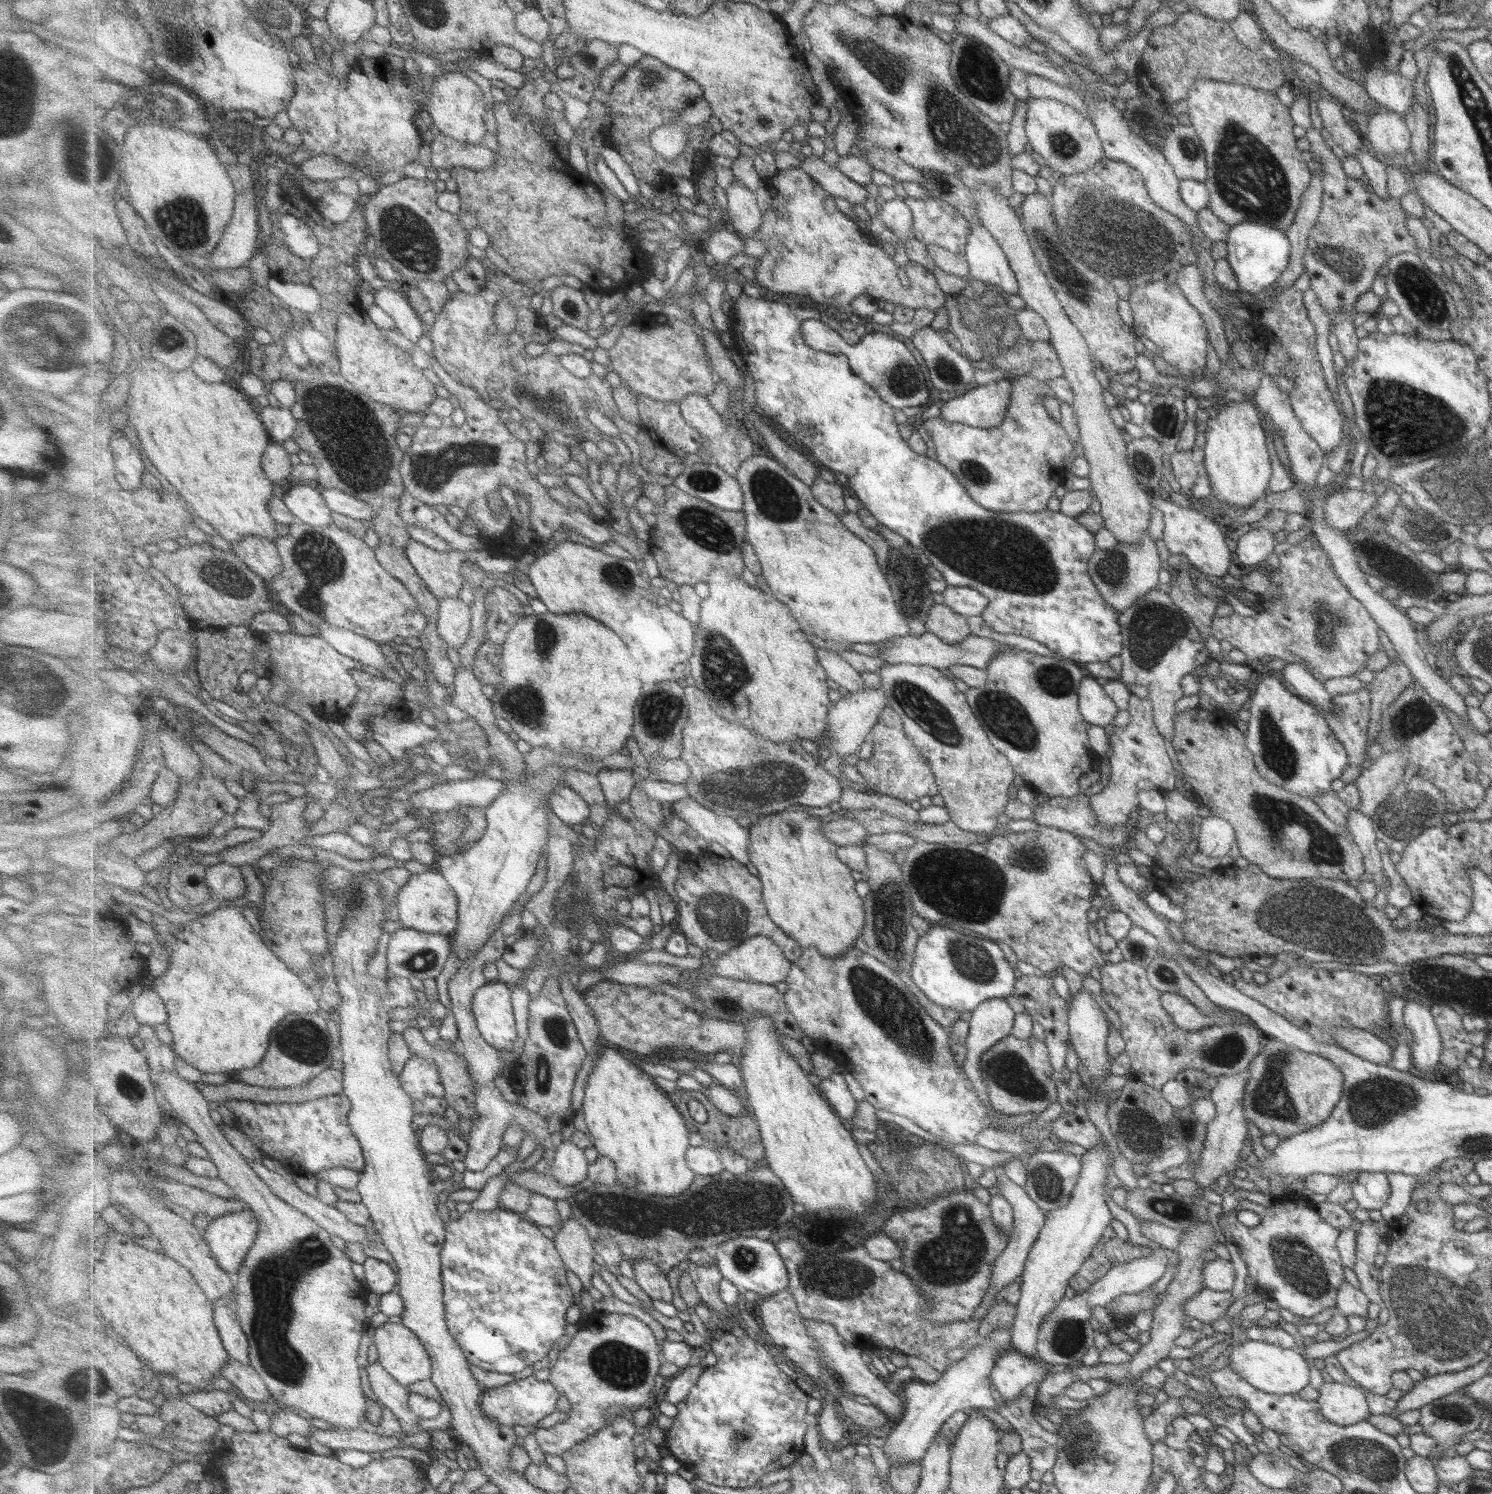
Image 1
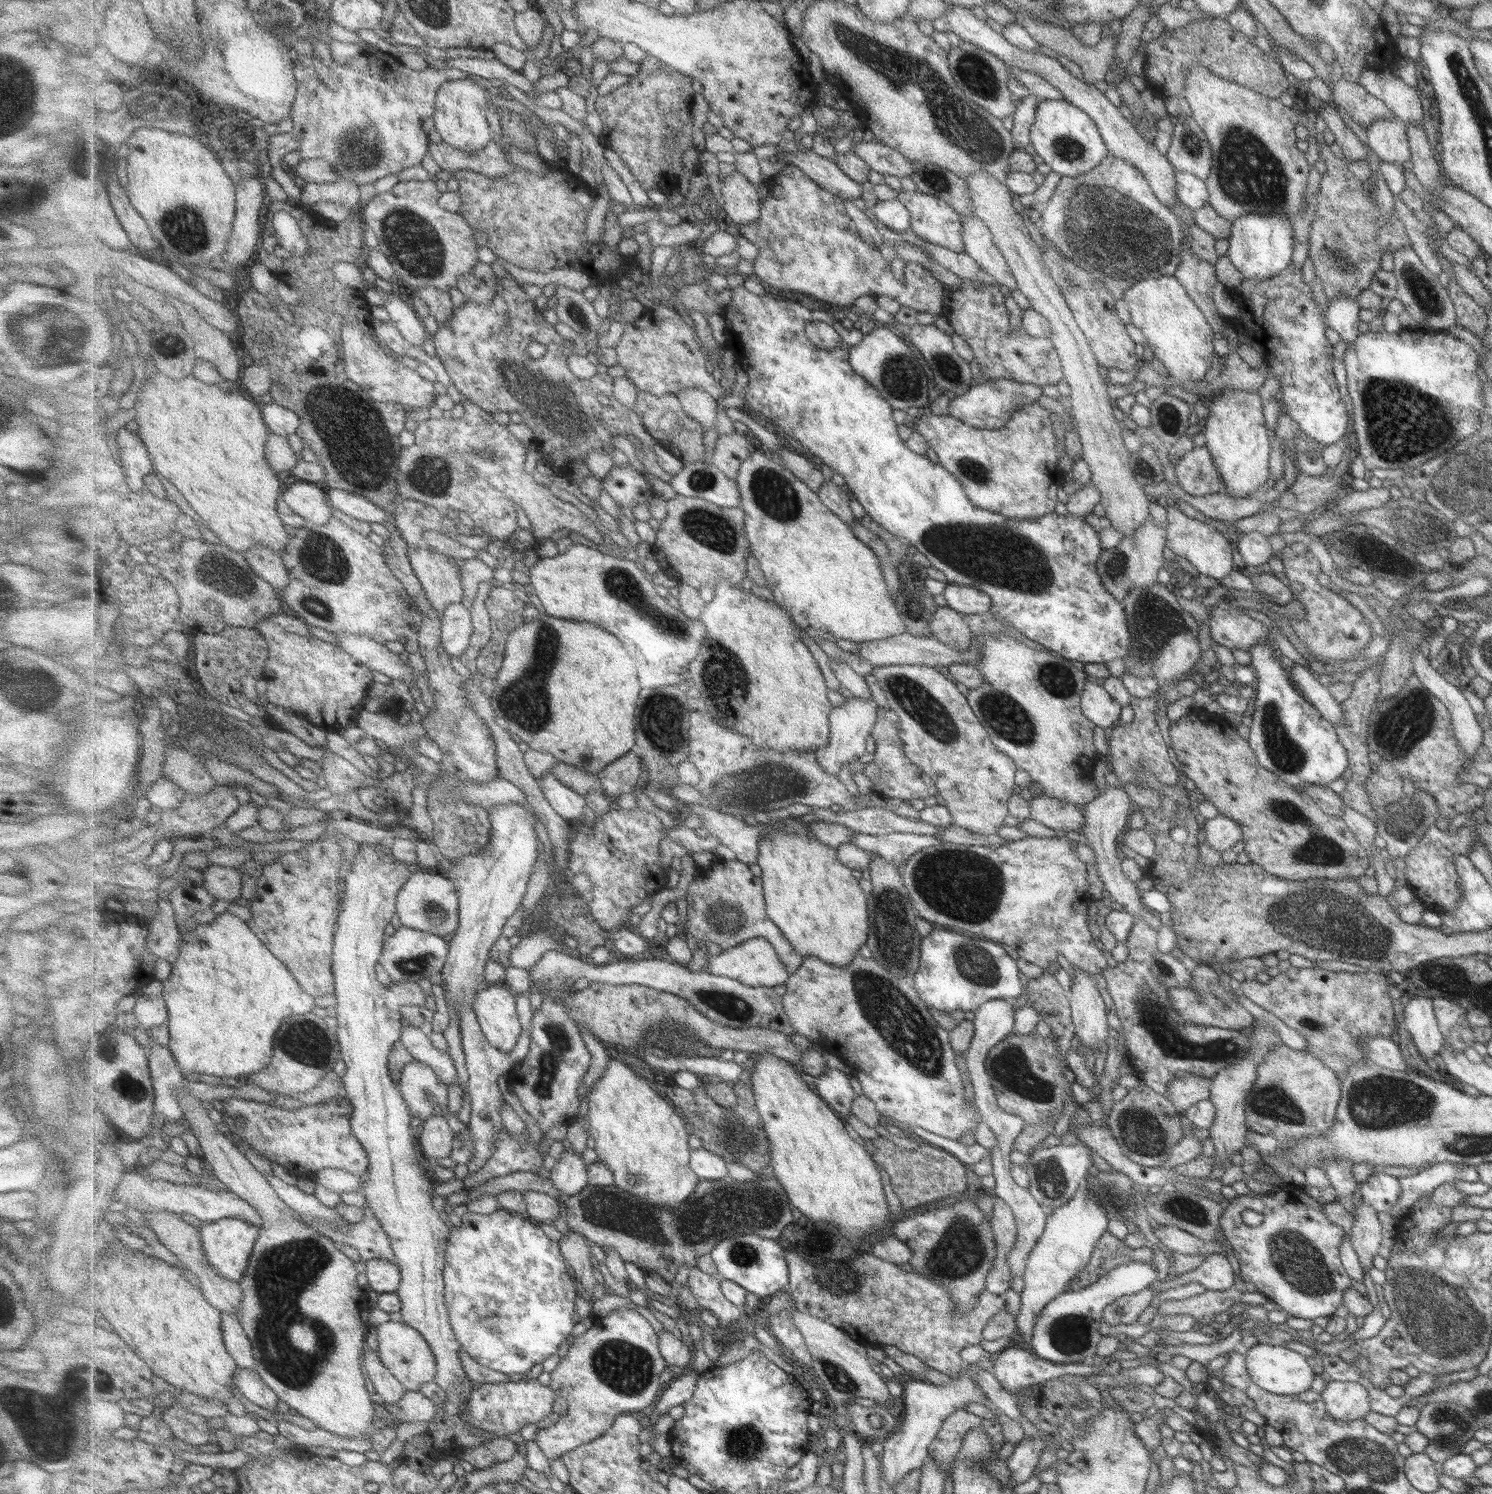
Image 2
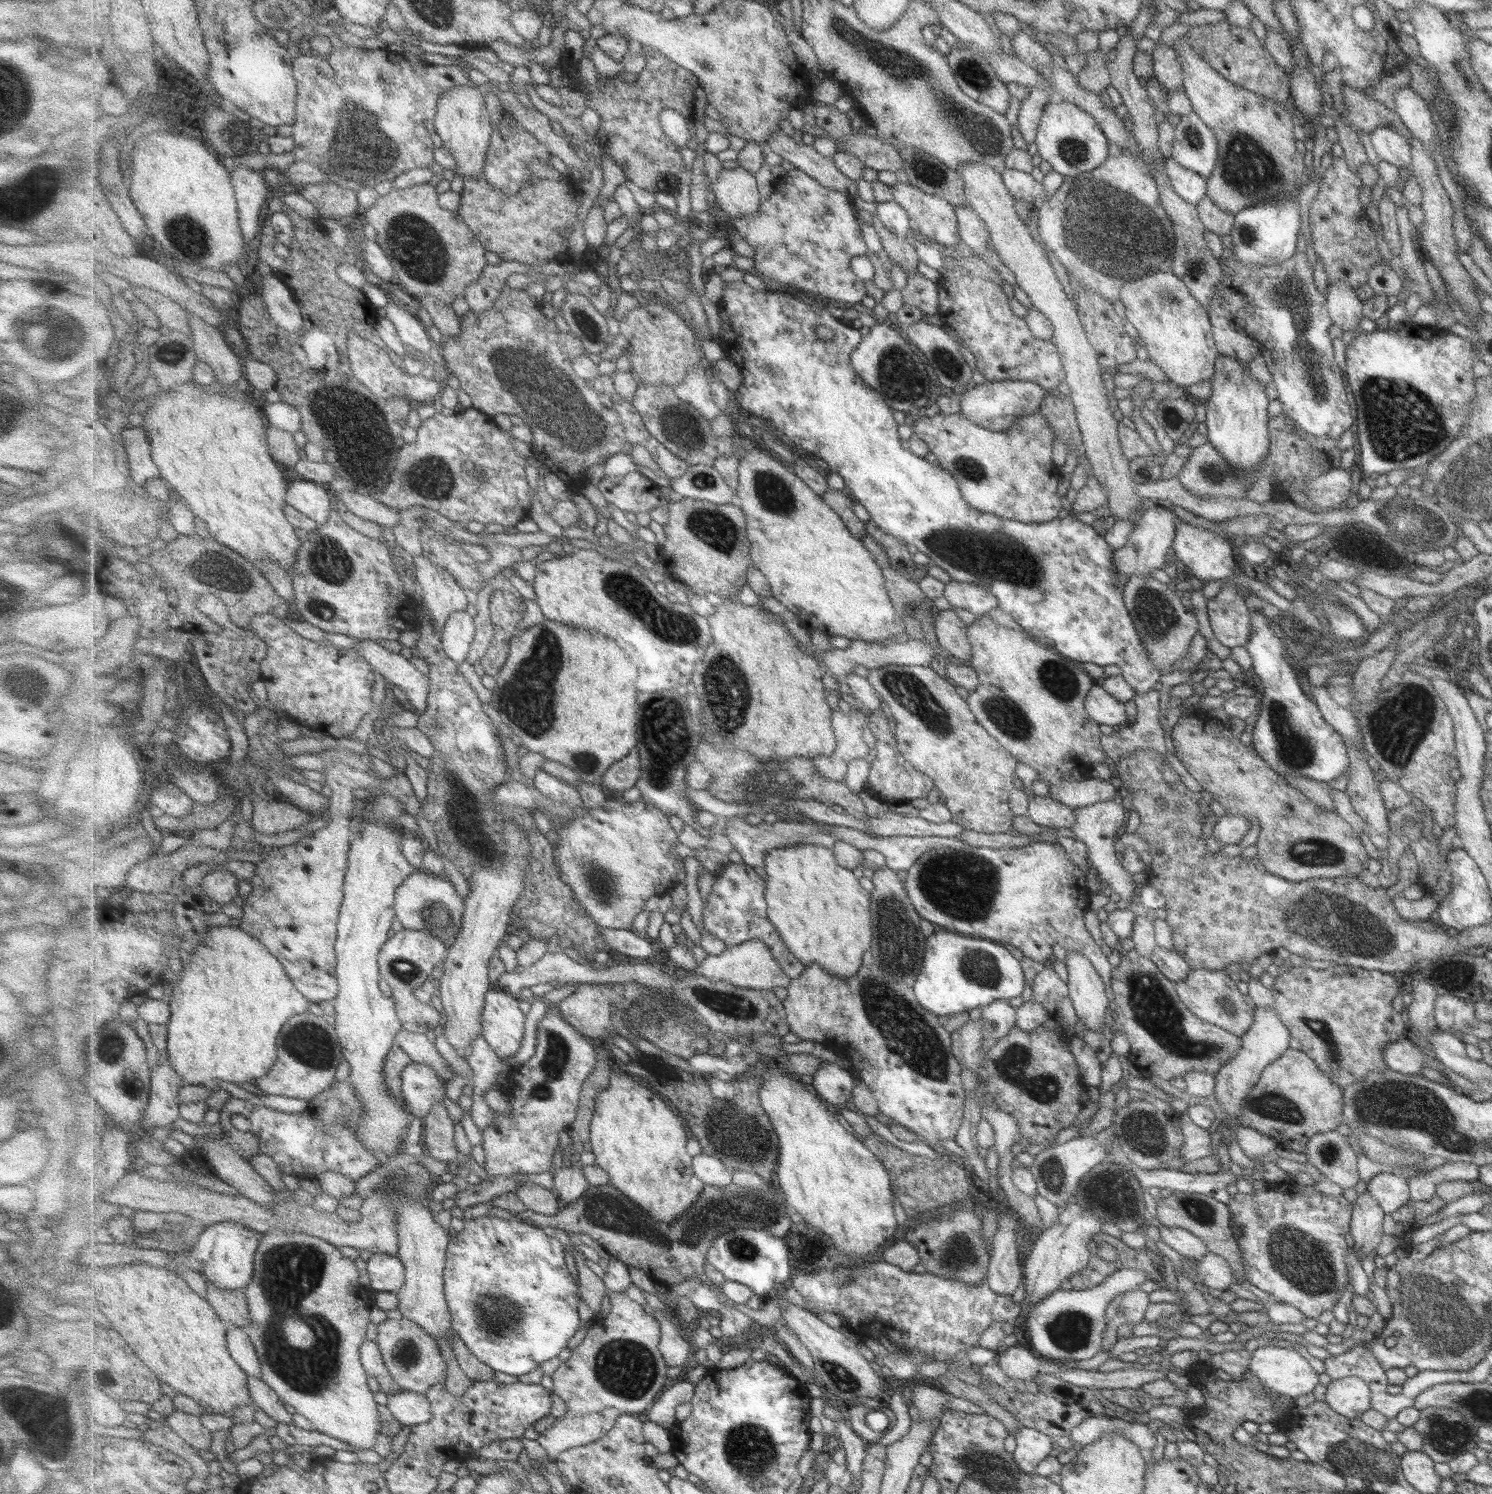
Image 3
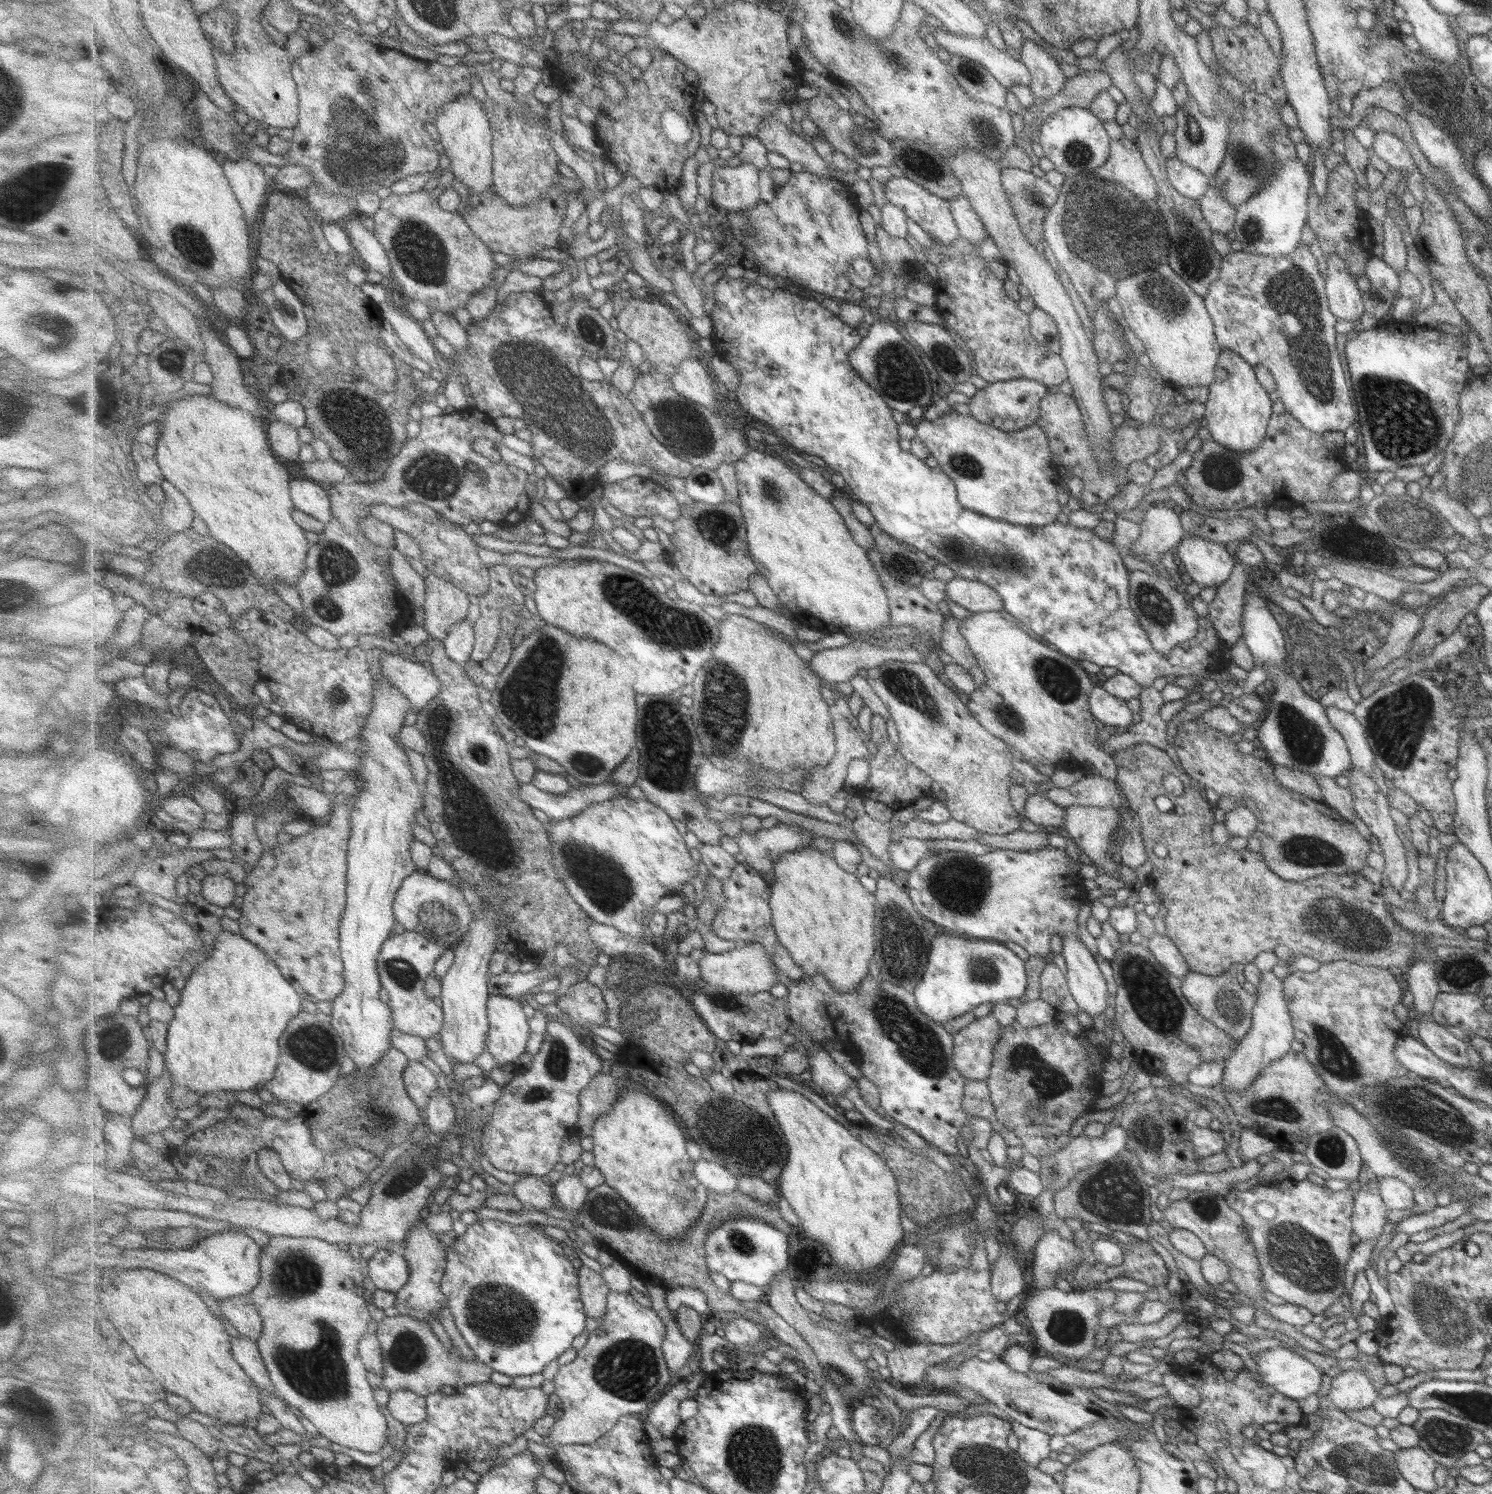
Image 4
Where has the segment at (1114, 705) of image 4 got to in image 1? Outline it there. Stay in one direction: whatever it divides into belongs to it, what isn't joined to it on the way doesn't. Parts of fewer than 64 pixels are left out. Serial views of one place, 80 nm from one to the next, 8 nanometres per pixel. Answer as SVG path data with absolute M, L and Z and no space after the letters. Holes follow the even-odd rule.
M1091 676L1083 677L1078 685L1077 710L1082 720L1092 726L1099 726L1108 730L1117 708L1105 695L1101 688L1101 682L1095 681Z

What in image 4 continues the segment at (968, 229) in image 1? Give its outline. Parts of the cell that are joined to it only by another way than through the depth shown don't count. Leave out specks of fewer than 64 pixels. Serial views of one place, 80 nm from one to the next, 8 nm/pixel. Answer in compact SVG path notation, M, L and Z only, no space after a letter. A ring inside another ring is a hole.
M891 176L884 183L884 190L887 201L903 210L908 218L911 218L915 224L919 224L923 231L927 232L935 241L939 240L939 243L949 246L953 240L960 239L960 230L954 221L952 204L949 201L931 194L924 186L905 176Z

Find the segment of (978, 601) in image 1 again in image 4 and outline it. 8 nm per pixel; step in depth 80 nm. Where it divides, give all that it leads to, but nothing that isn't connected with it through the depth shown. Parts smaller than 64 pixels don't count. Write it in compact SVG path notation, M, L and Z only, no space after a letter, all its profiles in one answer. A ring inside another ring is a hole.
M955 577L945 584L945 594L972 613L1002 610L1002 600L995 589L980 580Z

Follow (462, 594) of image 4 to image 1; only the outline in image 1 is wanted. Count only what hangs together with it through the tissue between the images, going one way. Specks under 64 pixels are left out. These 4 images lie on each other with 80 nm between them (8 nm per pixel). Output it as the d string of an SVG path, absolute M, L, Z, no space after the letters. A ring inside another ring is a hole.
M413 538L409 541L406 552L425 584L440 601L444 598L458 598L464 584L461 564L467 561L467 557L455 550L437 552Z

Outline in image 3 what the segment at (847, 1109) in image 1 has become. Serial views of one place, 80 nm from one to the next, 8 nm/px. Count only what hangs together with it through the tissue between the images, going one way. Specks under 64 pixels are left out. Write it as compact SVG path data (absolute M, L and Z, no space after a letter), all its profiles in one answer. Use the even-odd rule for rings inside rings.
M822 1060L820 1069L813 1076L813 1086L831 1106L840 1109L851 1102L857 1077L851 1070Z

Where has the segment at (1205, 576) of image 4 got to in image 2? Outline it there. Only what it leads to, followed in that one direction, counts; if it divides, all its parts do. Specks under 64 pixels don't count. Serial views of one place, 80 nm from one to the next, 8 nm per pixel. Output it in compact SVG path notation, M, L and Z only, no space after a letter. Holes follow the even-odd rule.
M1164 505L1166 510L1165 526L1166 541L1165 546L1175 554L1185 558L1191 566L1195 566L1198 574L1209 576L1219 580L1227 576L1238 564L1237 559L1232 554L1232 547L1221 533L1215 531L1213 527L1208 525L1207 521L1201 522L1191 519L1179 511L1177 506Z

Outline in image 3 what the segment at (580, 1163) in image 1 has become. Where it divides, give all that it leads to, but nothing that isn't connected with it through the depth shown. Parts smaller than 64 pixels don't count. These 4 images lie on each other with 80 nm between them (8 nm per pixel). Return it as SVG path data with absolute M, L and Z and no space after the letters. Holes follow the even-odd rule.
M571 1164L569 1168L562 1166L553 1177L554 1185L551 1190L557 1194L563 1206L579 1201L590 1186L583 1173L583 1166L580 1168L575 1168Z

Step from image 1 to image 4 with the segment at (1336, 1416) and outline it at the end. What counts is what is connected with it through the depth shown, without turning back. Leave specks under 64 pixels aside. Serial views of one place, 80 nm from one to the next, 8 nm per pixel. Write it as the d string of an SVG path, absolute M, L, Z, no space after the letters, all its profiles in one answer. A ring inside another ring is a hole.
M1354 1368L1333 1377L1325 1397L1330 1406L1344 1412L1373 1406L1377 1392L1365 1373Z

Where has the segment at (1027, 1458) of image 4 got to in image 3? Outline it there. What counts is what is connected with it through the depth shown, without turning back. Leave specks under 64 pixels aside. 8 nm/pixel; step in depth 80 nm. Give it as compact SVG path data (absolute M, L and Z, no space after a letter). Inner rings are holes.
M1021 1427L1014 1432L1013 1462L1029 1474L1045 1456L1055 1453L1053 1440L1042 1432Z

